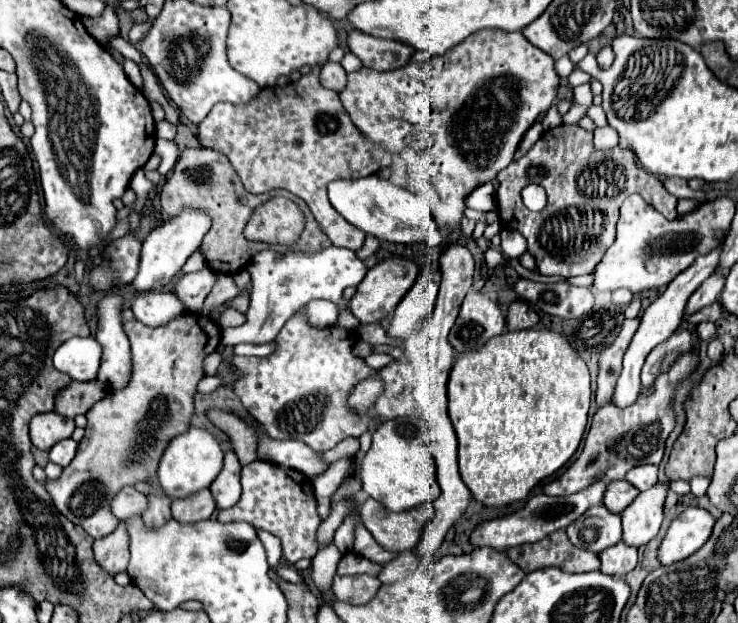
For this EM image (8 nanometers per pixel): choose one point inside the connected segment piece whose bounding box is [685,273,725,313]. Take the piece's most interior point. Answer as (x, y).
(707, 293)

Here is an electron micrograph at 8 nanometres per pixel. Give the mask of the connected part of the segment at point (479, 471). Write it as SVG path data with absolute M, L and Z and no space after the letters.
M513 301L507 311L507 329L477 351L455 355L447 381L449 417L459 439L459 473L473 497L485 505L521 501L545 477L559 471L577 451L591 405L591 378L587 363L569 345L563 333L531 329L539 321L527 301Z

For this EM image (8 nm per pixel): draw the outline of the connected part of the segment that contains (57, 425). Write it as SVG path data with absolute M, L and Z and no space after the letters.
M51 411L51 413L35 415L35 417L31 419L29 437L31 437L33 447L37 447L37 449L41 449L41 451L49 451L55 443L71 437L73 429L75 429L73 419L61 417L59 413Z

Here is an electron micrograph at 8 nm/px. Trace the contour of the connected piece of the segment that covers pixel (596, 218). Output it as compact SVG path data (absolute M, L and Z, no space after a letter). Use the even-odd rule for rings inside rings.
M559 125L541 135L541 139L531 147L531 151L505 167L499 175L497 207L501 225L505 229L519 231L527 243L529 253L535 257L537 271L541 275L585 275L593 273L609 245L615 241L617 213L625 197L637 193L649 205L653 205L667 219L677 217L677 197L673 197L655 175L641 169L631 149L613 147L599 151L593 147L593 133L577 125ZM531 167L541 167L541 175L529 175ZM527 183L537 183L547 191L547 207L539 213L529 211L521 201L521 189Z

